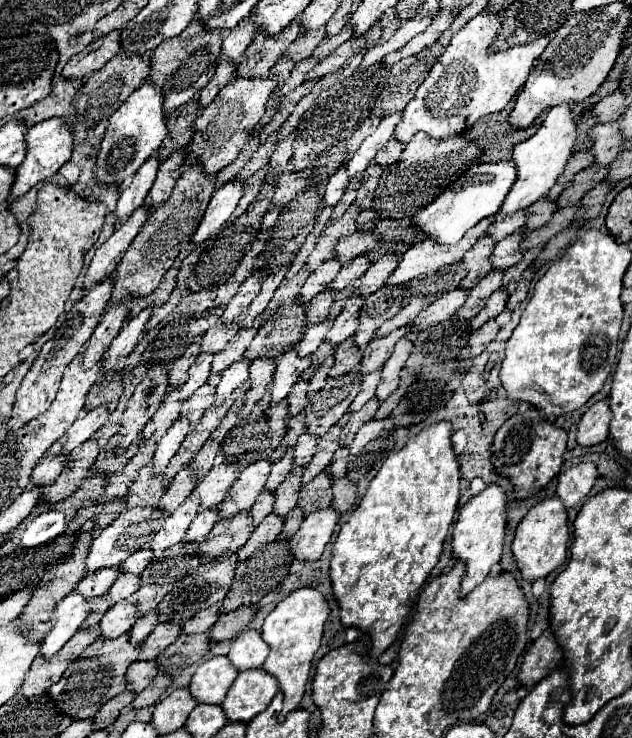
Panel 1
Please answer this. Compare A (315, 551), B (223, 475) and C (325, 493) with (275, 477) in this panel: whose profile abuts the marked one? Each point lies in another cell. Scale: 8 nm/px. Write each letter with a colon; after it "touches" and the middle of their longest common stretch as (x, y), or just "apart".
A: apart
B: apart
C: apart

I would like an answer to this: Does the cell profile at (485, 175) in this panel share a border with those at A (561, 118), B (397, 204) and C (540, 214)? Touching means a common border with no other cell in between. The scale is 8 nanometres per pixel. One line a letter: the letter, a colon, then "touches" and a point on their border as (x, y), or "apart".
A: touches (511, 186)
B: touches (444, 189)
C: apart

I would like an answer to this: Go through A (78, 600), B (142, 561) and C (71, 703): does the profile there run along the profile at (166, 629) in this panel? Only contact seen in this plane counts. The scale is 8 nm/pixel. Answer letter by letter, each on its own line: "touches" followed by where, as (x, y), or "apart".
A: apart
B: apart
C: touches (140, 650)

